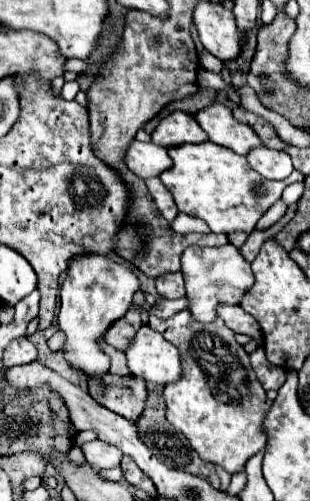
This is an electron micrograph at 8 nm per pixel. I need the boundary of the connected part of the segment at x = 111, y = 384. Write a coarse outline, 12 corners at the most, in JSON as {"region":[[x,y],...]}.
{"region":[[89,379],[89,395],[137,423],[147,403],[145,381]]}

